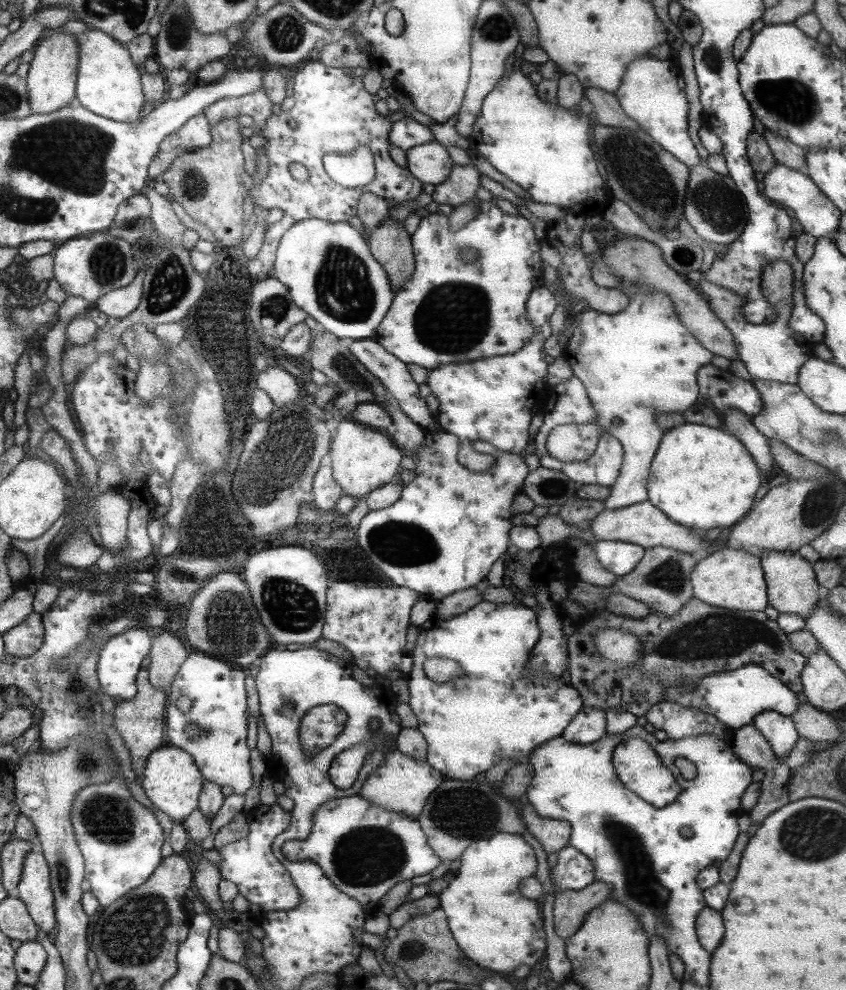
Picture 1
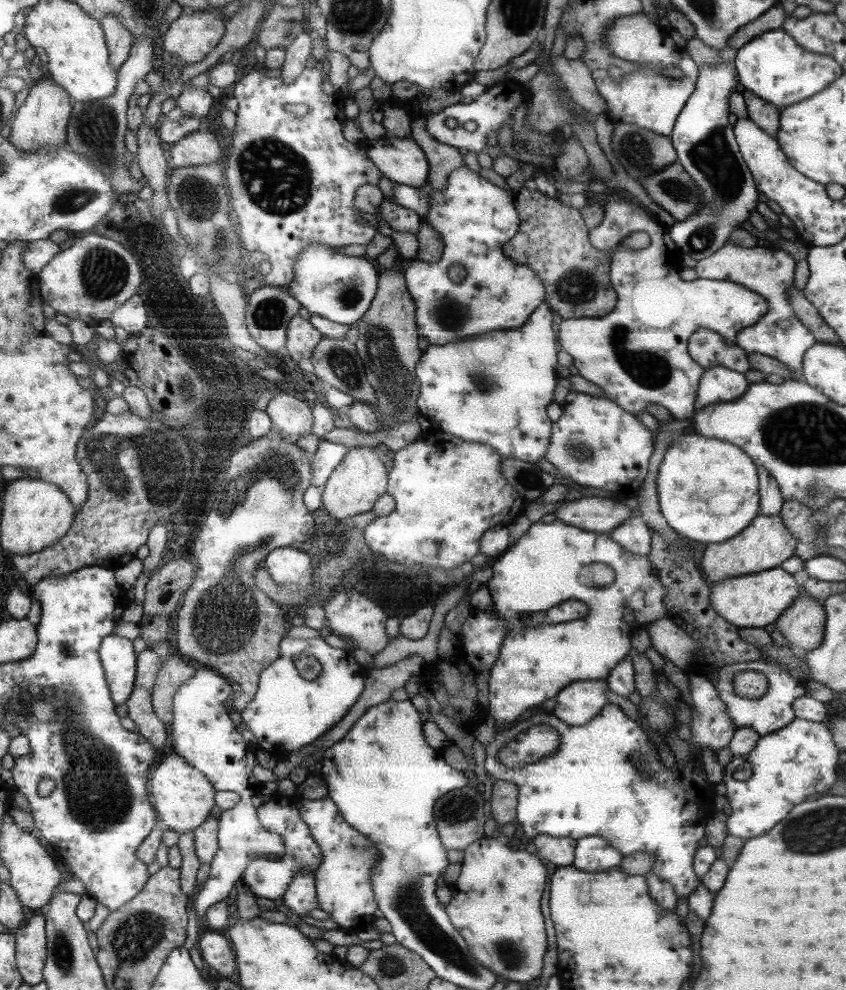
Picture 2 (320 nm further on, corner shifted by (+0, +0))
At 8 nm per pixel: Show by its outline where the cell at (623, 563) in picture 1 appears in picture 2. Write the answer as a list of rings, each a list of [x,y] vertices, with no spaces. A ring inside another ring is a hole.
[[[635,513],[623,524],[609,532],[609,534],[626,551],[643,556],[651,550],[651,547],[649,547],[651,535],[649,535],[647,530],[647,523],[639,514]]]

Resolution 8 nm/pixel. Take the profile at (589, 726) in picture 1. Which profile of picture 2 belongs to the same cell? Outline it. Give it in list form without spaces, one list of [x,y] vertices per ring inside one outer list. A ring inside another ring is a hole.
[[[605,679],[571,682],[555,697],[551,711],[558,719],[571,726],[581,726],[592,720],[604,708]]]

